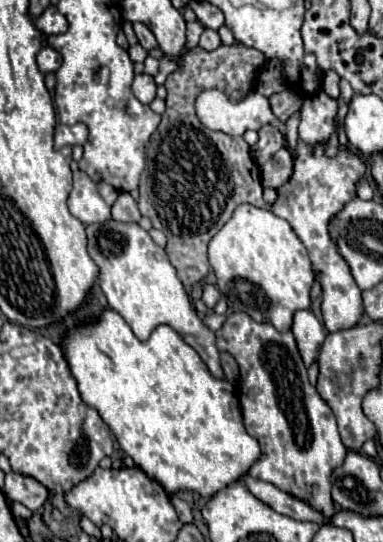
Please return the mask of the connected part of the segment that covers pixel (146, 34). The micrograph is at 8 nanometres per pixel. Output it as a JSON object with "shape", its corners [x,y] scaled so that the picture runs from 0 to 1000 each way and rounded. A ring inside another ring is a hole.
{"shape":[[[352,41],[352,44],[347,44],[347,55],[352,55],[358,70],[363,70],[363,81],[368,81],[379,92],[410,89],[410,74],[405,74],[399,59],[394,59],[394,55],[389,55],[379,44],[368,44],[368,41]]]}

